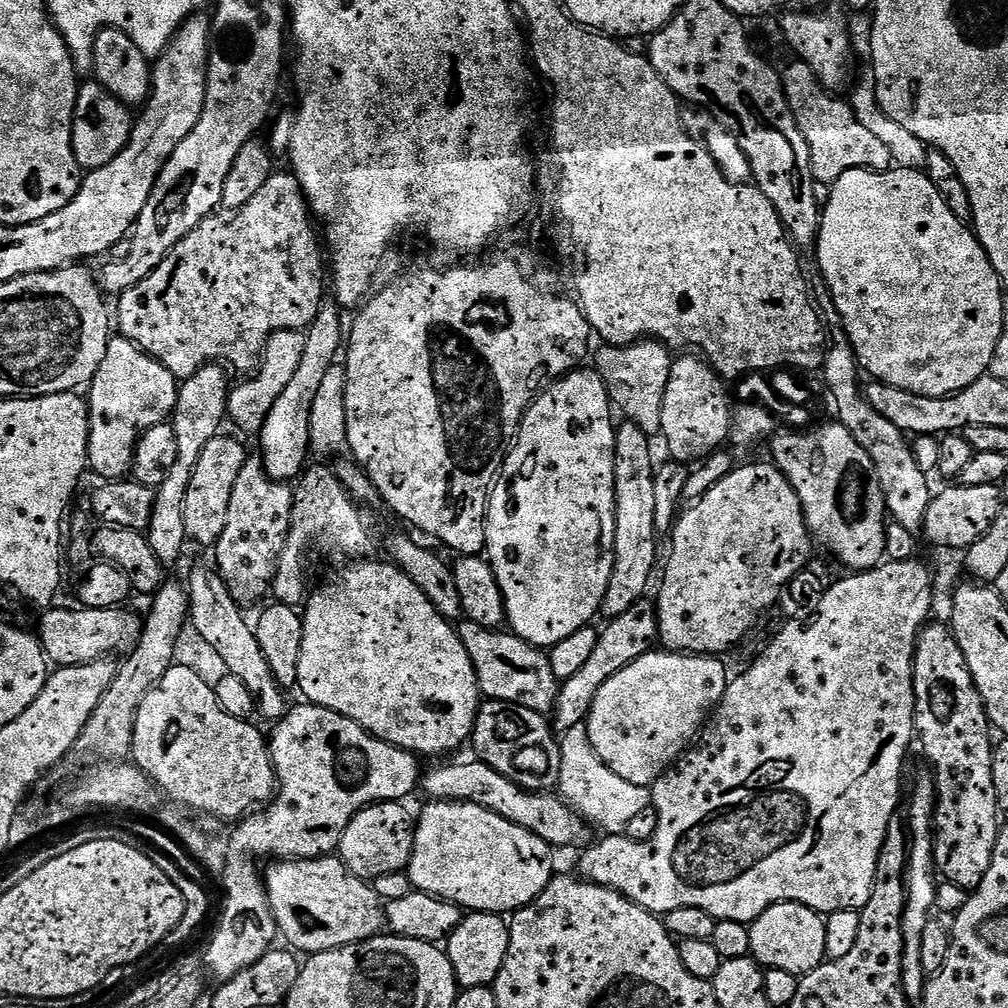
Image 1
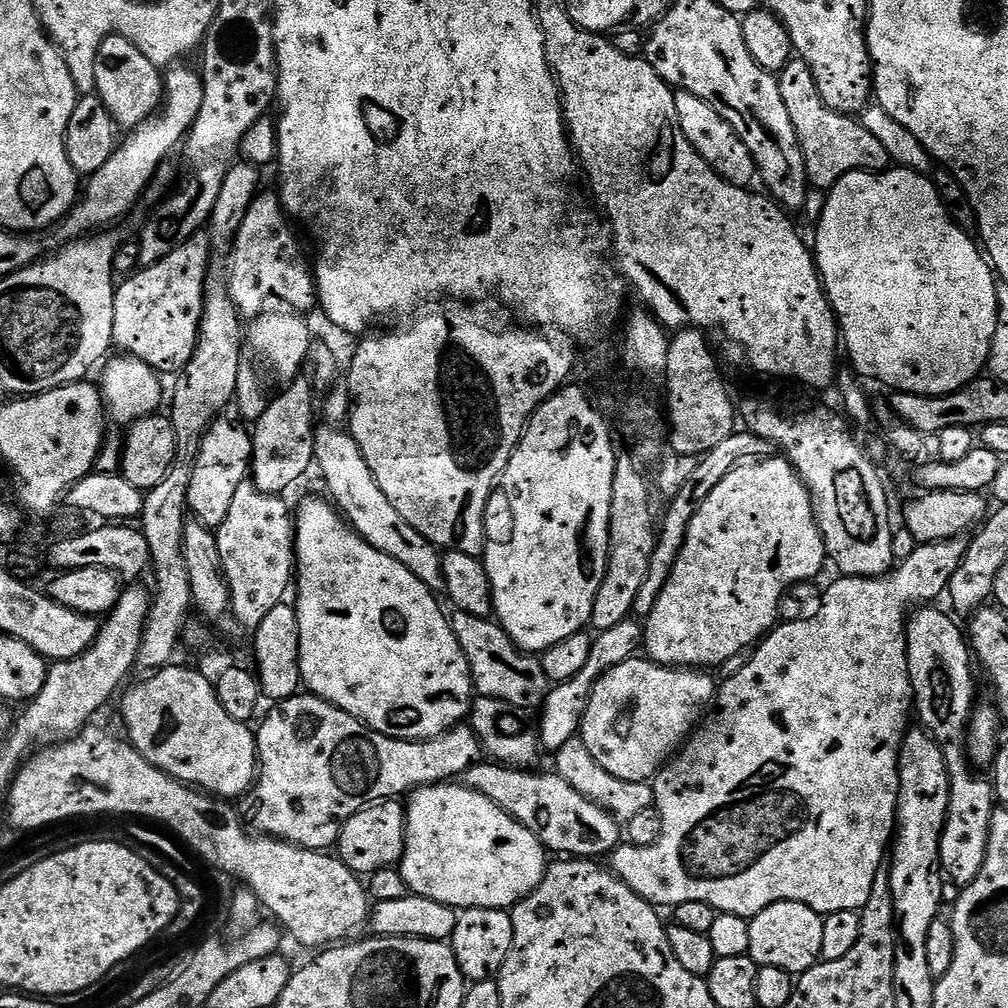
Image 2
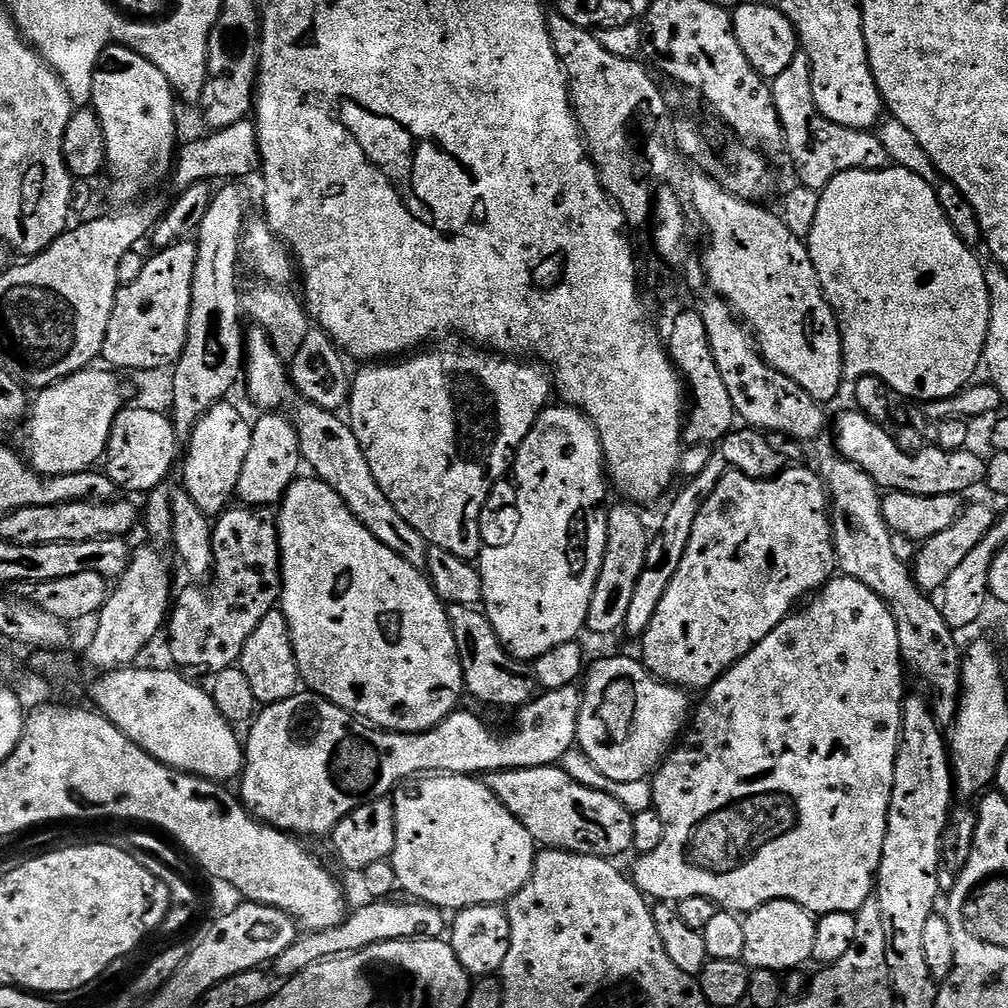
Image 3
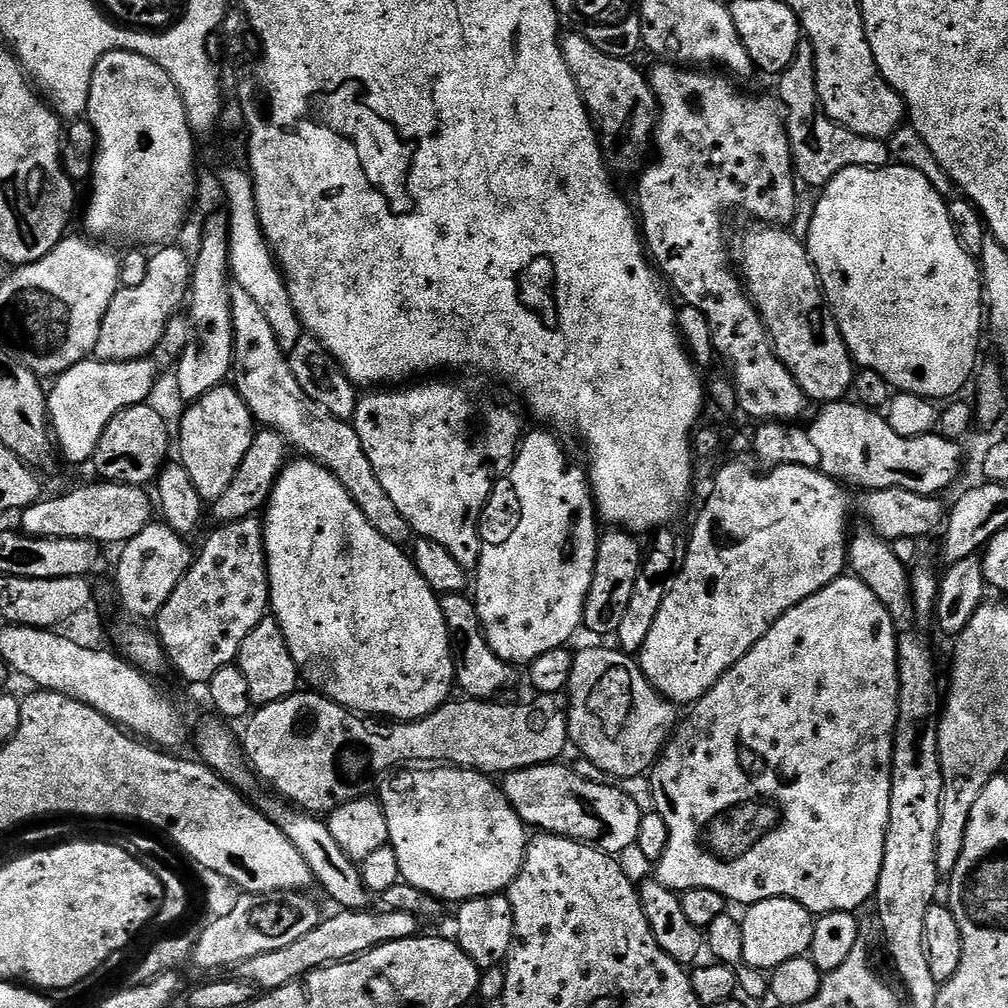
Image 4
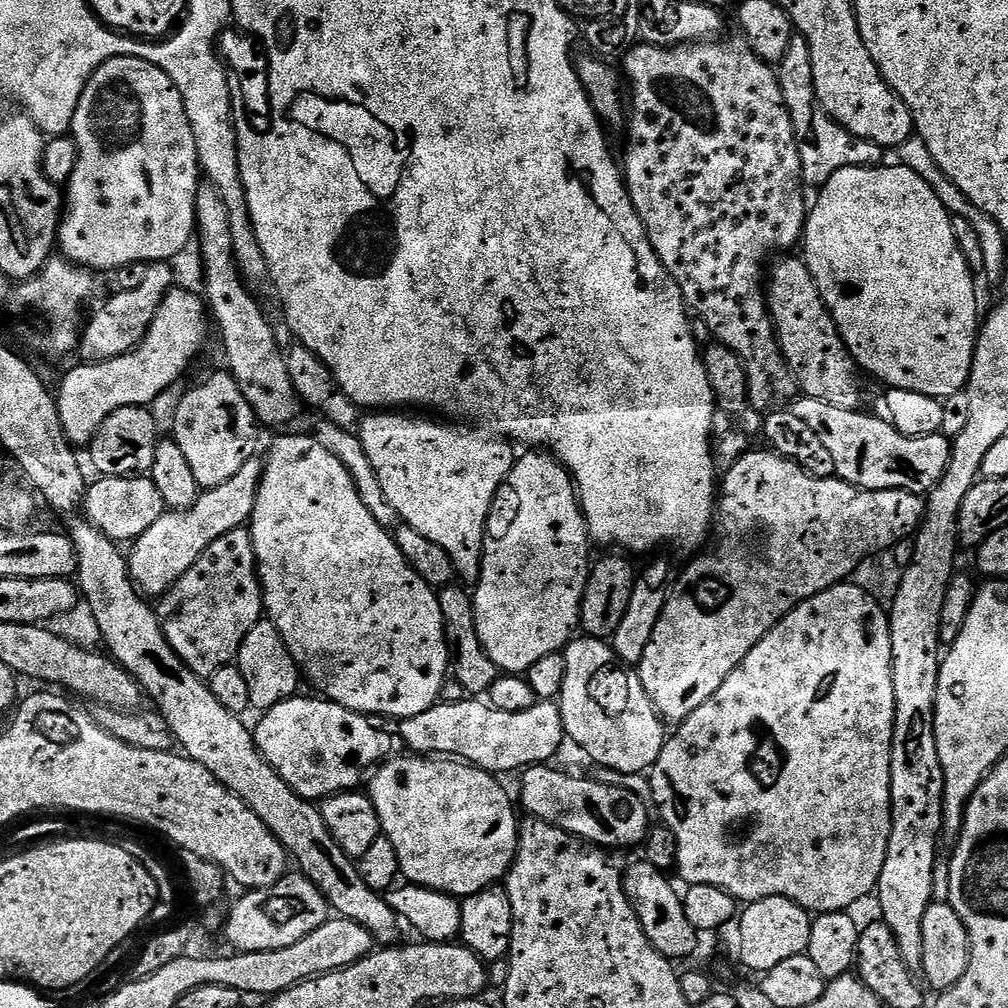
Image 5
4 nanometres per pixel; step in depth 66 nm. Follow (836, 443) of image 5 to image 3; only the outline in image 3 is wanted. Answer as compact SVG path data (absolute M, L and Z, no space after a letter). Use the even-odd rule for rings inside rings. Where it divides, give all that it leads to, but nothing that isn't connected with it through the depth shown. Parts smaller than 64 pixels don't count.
M850 408L850 411L844 413L836 426L839 455L870 474L877 487L881 489L918 494L919 496L953 496L964 494L964 491L976 487L979 483L981 485L987 479L987 461L985 457L982 458L972 452L973 449L945 451L939 446L925 446L919 452L910 454L900 450L895 437L886 431L888 430L883 425L875 423L856 408Z

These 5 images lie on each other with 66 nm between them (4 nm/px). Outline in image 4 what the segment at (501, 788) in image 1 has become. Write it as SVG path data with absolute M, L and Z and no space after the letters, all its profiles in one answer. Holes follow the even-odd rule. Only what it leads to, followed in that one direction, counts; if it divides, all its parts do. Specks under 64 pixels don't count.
M560 762L539 764L509 772L503 777L503 794L525 825L532 830L541 828L556 836L581 840L581 845L595 846L605 854L620 854L616 852L631 849L644 817L638 802L634 802L630 794L622 794L615 783L598 786L598 782L586 782L586 778L576 773L575 767L563 768L562 765Z

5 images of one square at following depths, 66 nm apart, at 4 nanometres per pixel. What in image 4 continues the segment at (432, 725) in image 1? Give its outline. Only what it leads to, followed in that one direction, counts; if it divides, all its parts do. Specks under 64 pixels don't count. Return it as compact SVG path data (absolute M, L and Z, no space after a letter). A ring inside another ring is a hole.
M289 459L284 469L280 471L279 478L276 479L276 485L262 516L262 523L264 525L264 549L268 559L268 585L272 595L270 612L280 624L290 654L296 663L296 671L302 677L303 683L304 680L308 683L305 685L309 689L319 692L321 696L327 696L329 700L357 714L369 712L372 716L389 716L392 722L421 720L423 716L428 716L443 704L449 703L456 682L456 661L452 659L452 643L448 637L446 618L442 618L440 596L428 585L426 578L422 578L411 555L401 545L390 542L385 536L378 534L374 526L370 526L366 514L358 510L346 486L338 482L336 475L323 468L317 460Z

